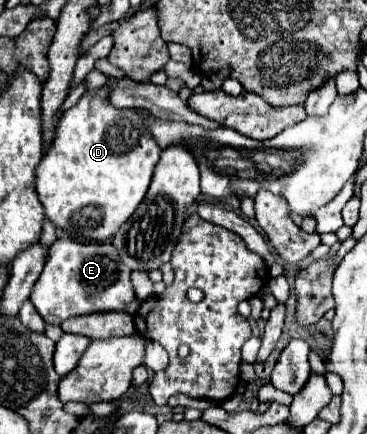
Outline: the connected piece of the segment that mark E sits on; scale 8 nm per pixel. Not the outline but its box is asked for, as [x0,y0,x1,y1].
[31,238,135,324]

